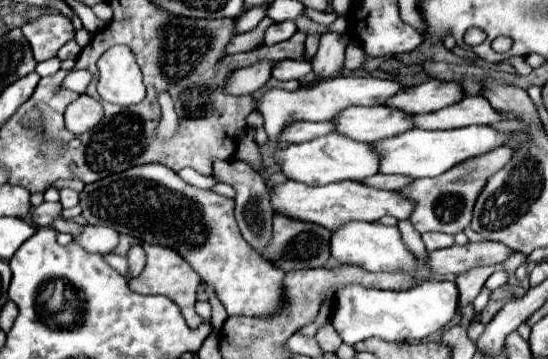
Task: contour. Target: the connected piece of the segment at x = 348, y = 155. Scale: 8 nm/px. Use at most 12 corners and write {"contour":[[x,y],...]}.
{"contour":[[328,134],[276,154],[282,172],[310,186],[374,176],[368,142]]}

